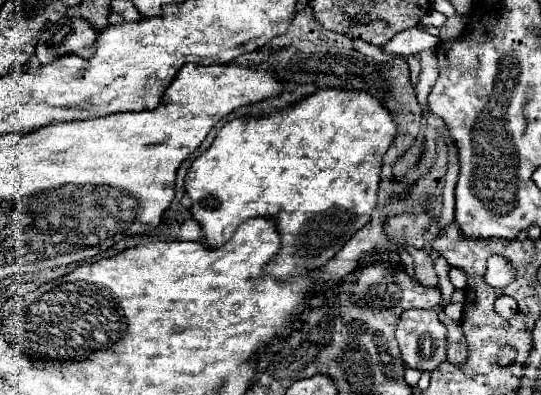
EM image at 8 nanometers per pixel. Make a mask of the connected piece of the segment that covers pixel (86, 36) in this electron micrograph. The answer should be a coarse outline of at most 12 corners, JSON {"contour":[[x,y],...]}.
{"contour":[[64,16],[40,34],[44,66],[70,54],[88,60],[98,32]]}

